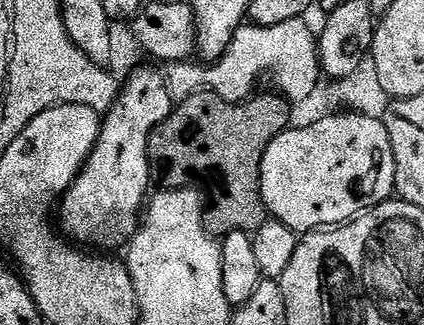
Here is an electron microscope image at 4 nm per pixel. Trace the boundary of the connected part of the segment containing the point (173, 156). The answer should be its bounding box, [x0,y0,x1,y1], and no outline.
[148,90,294,237]

